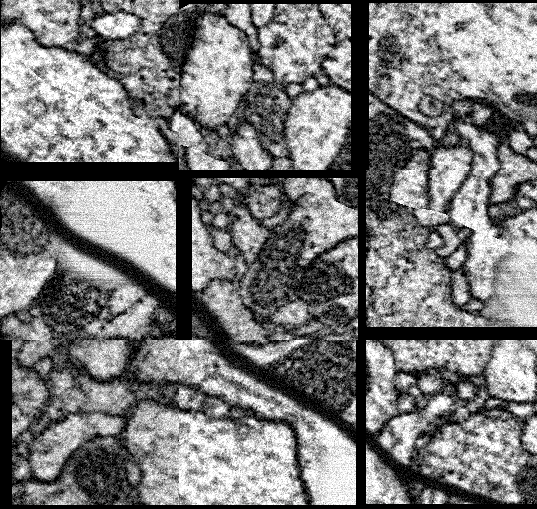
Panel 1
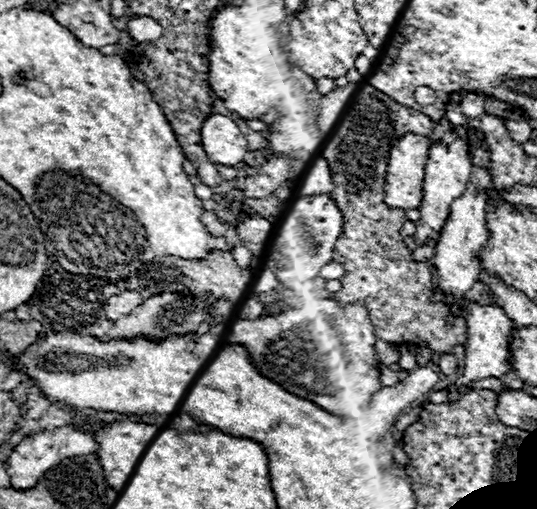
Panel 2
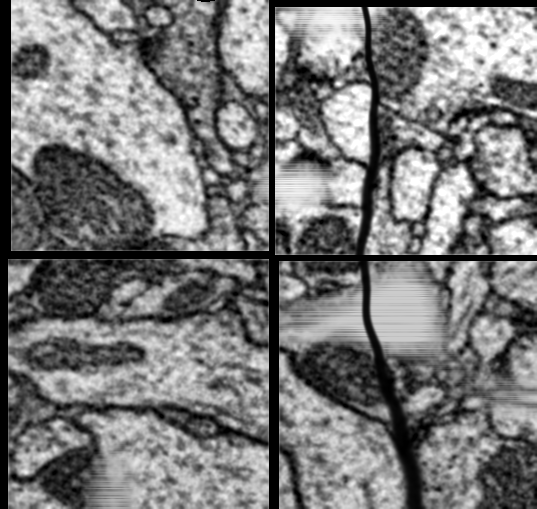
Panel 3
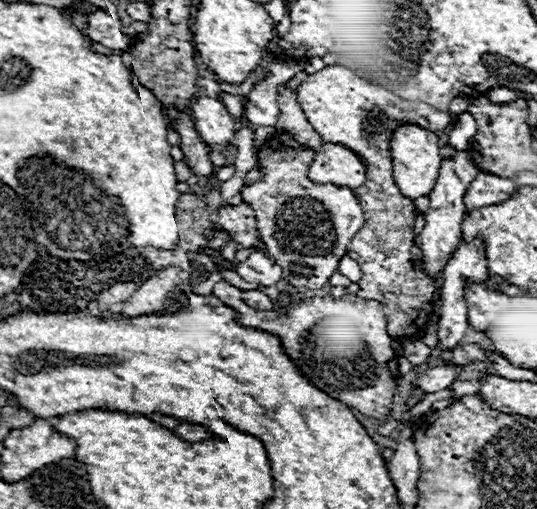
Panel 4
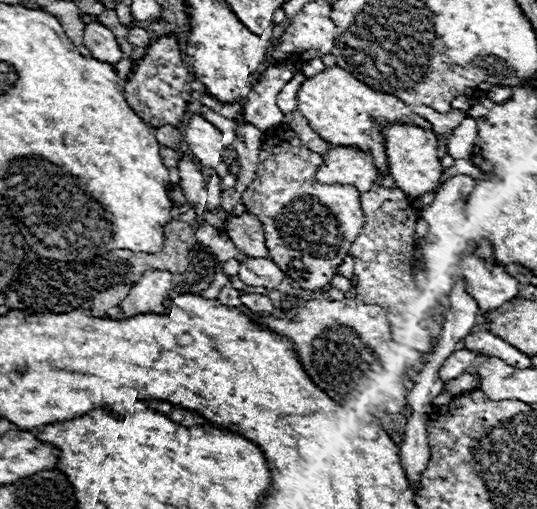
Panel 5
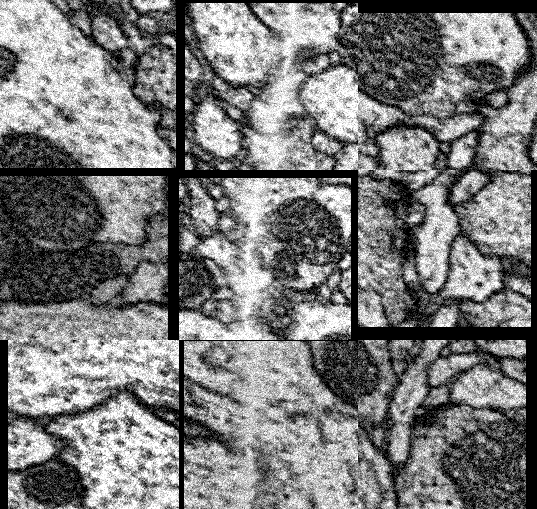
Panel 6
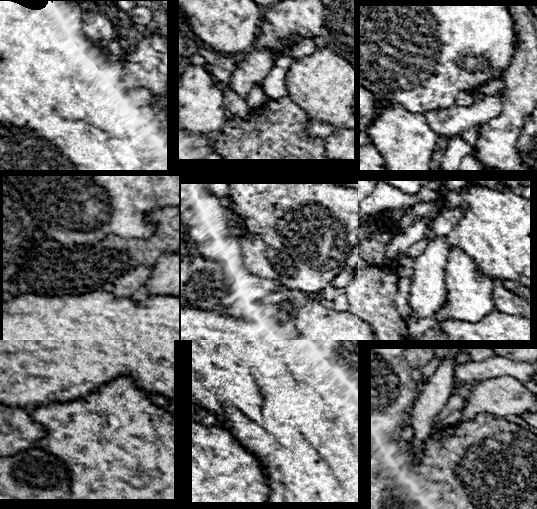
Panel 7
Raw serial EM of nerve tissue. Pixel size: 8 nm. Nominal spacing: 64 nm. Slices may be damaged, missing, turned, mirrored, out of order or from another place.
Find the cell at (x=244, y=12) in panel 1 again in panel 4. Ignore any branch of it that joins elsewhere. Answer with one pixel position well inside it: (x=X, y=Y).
(x=276, y=9)

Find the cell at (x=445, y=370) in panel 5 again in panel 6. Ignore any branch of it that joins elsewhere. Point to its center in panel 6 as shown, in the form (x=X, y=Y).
(x=448, y=368)

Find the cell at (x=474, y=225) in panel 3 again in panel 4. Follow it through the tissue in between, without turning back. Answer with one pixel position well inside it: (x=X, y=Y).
(x=469, y=263)

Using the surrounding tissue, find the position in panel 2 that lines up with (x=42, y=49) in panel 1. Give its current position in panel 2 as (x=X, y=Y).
(x=74, y=50)

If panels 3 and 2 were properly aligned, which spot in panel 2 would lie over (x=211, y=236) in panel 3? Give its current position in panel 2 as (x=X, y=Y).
(x=203, y=253)

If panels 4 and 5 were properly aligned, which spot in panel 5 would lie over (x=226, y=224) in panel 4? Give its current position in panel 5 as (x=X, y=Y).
(x=228, y=229)

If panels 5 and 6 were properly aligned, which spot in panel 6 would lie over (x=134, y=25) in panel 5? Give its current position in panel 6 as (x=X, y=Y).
(x=137, y=13)

